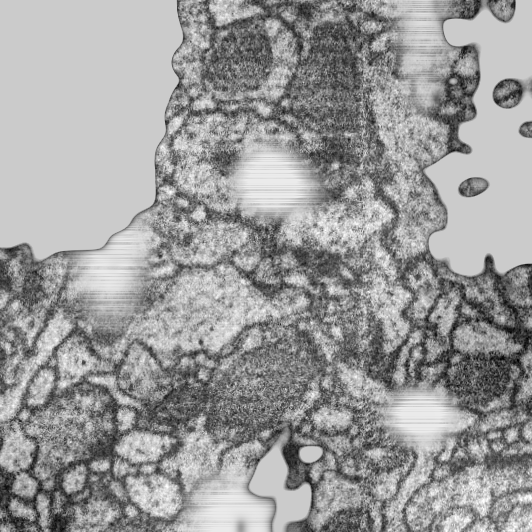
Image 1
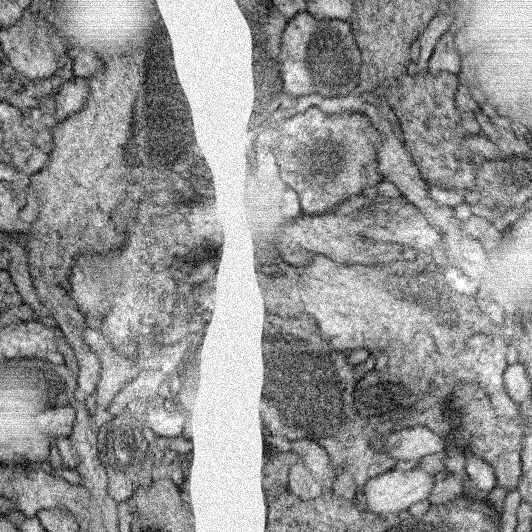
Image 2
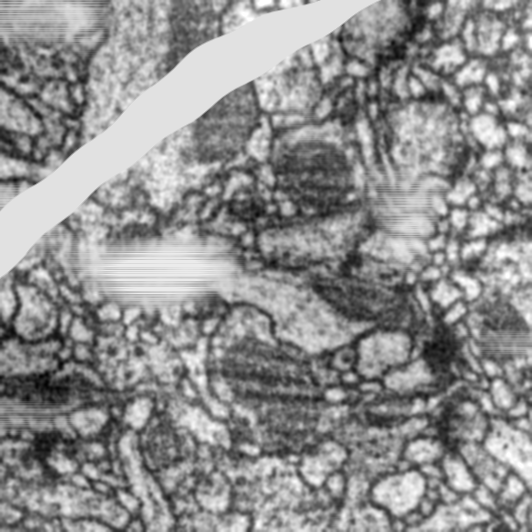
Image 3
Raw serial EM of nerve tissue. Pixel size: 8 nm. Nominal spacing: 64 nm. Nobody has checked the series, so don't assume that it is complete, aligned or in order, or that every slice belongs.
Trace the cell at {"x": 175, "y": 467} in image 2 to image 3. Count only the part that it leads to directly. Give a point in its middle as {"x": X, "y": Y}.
{"x": 213, "y": 493}

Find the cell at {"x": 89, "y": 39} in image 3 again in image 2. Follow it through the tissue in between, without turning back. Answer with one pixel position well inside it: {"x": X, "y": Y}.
{"x": 86, "y": 62}

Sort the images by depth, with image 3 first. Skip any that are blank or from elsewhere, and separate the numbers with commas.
3, 2, 1

